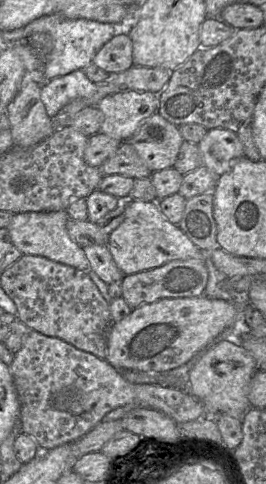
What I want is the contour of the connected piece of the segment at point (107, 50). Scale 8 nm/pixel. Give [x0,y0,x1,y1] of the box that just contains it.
[93,33,134,74]

